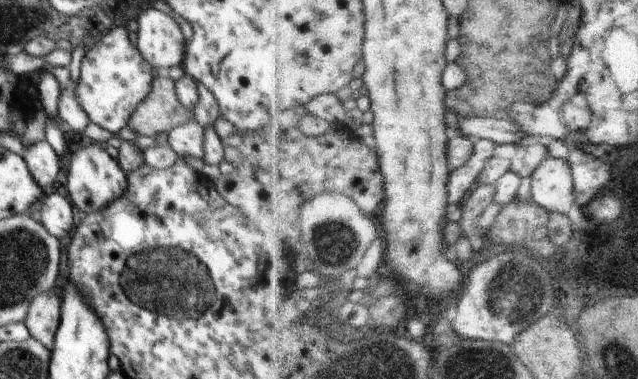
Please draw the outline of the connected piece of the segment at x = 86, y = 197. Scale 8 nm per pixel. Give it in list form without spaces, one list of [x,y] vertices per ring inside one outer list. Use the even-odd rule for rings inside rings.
[[[81,137],[73,145],[70,156],[70,170],[66,176],[66,190],[70,200],[77,208],[90,214],[110,206],[114,200],[122,198],[128,186],[125,171],[120,168],[119,162],[106,152],[105,145],[92,142]]]

